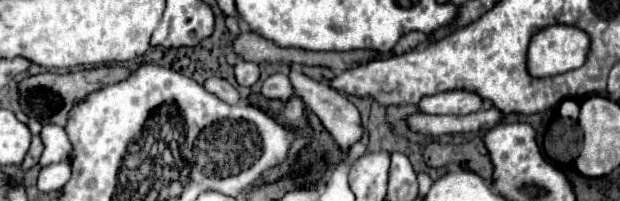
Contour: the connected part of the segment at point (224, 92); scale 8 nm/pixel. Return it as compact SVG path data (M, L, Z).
M211 77L211 79L205 81L205 89L207 89L209 93L213 93L215 97L219 97L221 101L229 103L229 105L235 105L235 103L239 103L239 99L241 99L241 97L239 97L239 91L233 89L233 85L227 83L225 79Z

